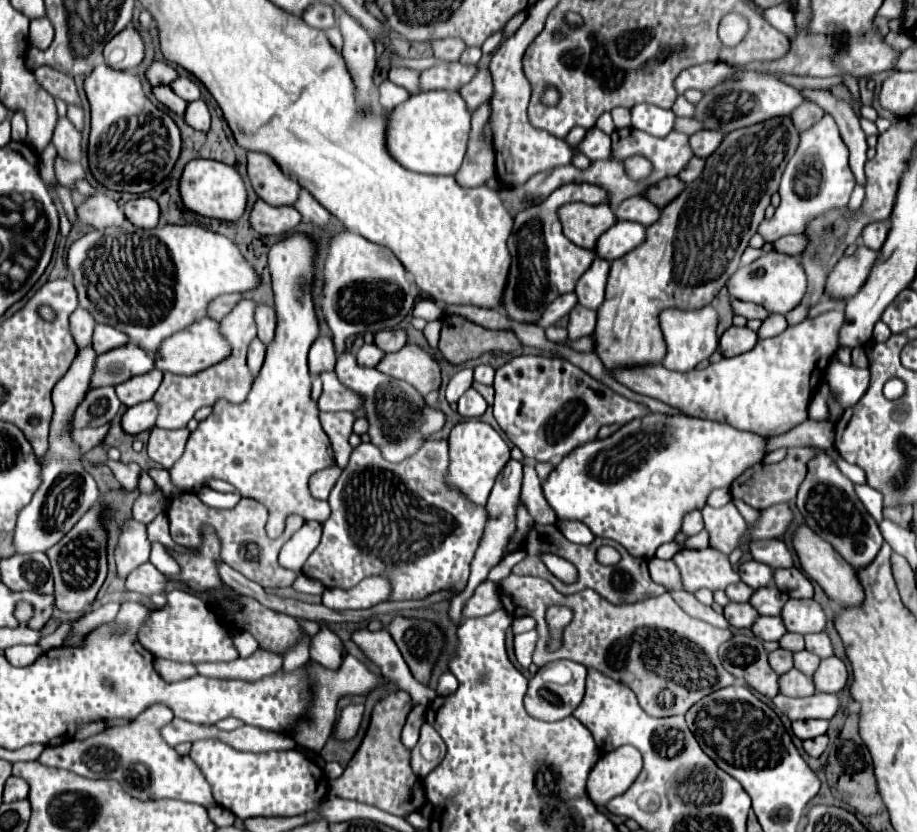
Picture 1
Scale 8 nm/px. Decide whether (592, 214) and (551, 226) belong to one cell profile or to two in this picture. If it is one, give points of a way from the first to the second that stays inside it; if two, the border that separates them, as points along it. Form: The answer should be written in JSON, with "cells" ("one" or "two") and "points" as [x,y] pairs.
{"cells":"two","points":[[594,252],[571,243],[565,237],[558,212],[563,205],[572,202],[608,203]]}

